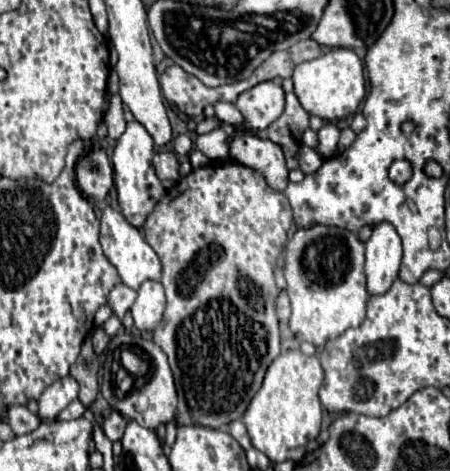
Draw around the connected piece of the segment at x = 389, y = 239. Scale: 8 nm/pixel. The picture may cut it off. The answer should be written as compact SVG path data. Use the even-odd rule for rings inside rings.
M391 222L373 226L371 238L365 242L365 276L369 294L383 294L397 278L401 264L401 238Z

